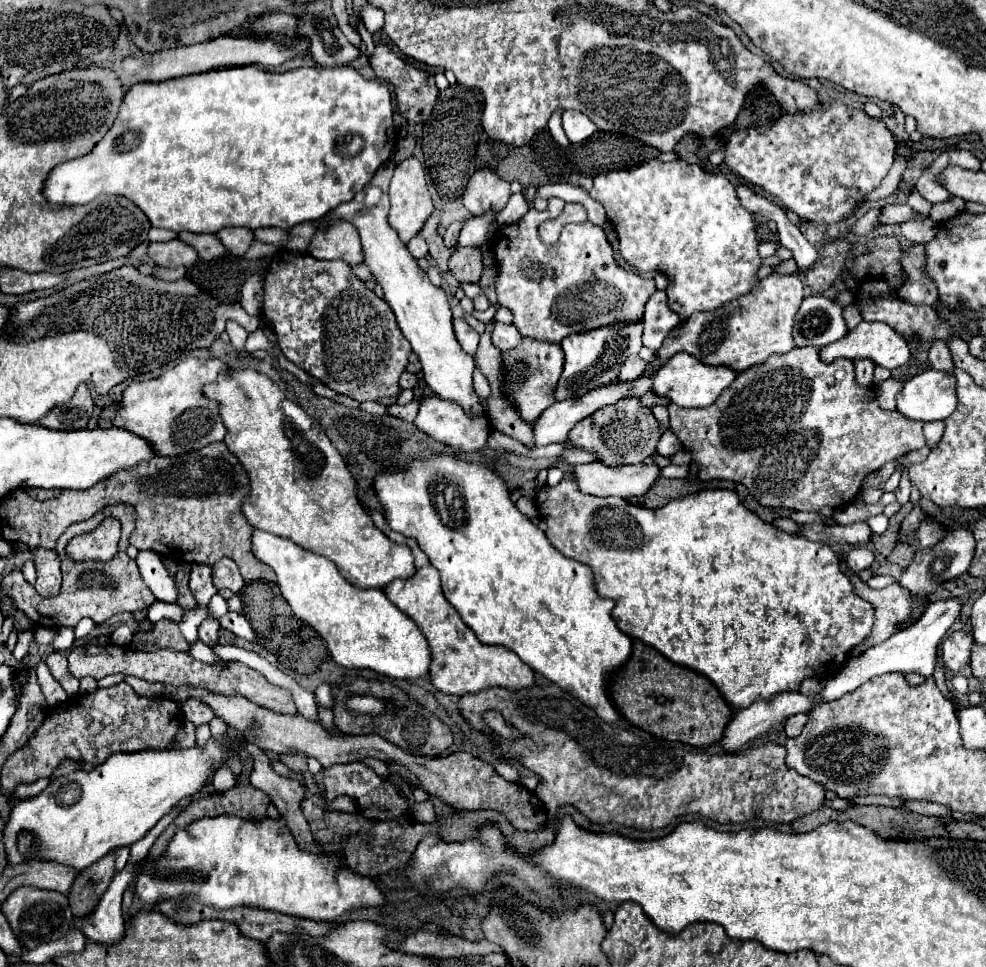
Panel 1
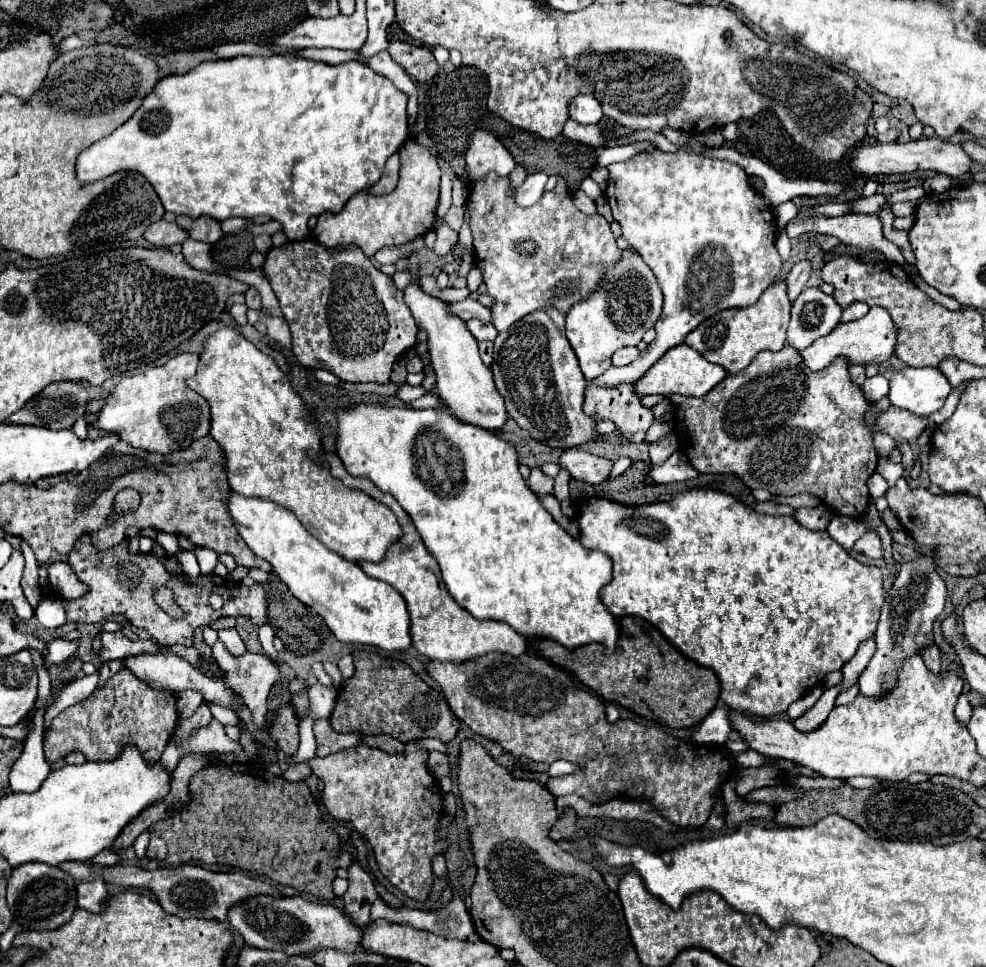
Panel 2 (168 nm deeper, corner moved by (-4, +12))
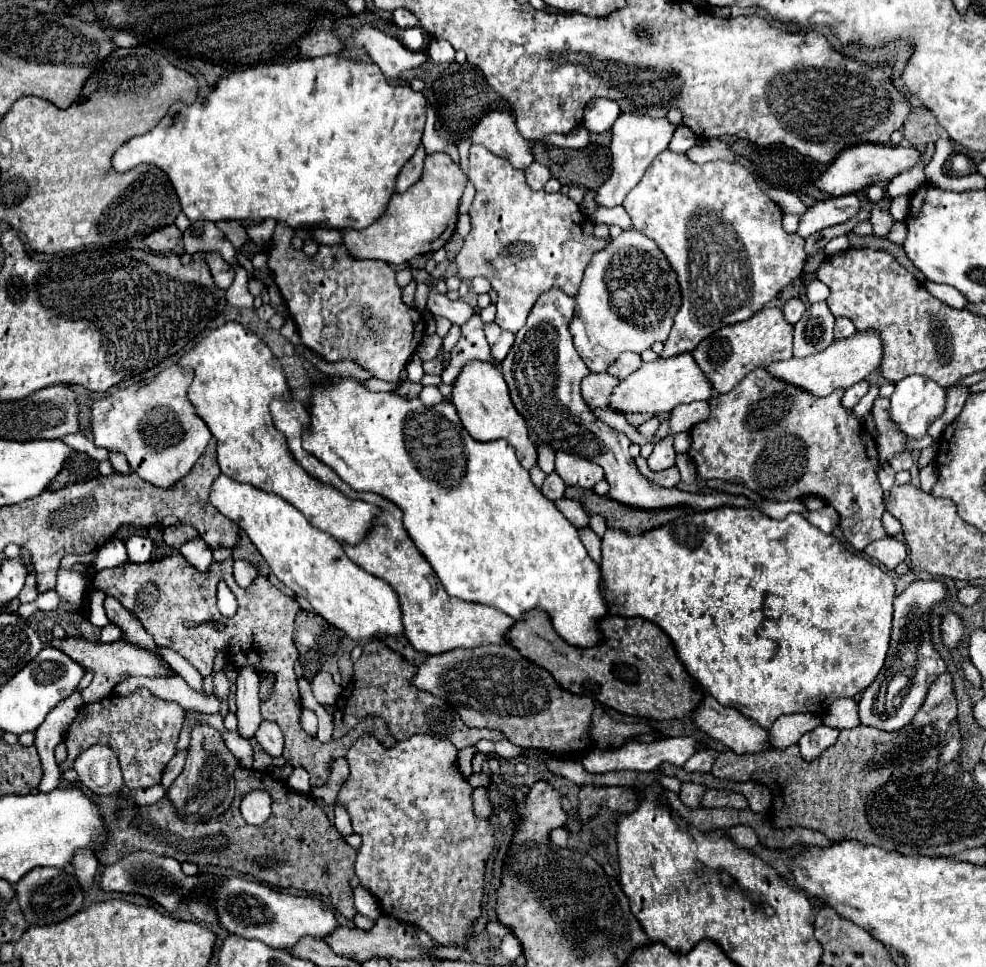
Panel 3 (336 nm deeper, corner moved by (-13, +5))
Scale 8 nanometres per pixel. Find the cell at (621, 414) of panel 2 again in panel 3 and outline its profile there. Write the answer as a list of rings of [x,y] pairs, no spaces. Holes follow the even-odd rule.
[[[589,373],[581,381],[581,395],[587,405],[609,409],[609,395],[617,383],[619,379],[613,379],[609,373]]]

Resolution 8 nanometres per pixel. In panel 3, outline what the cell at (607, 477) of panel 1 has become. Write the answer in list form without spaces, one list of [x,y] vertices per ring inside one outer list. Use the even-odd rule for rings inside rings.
[[[559,451],[555,457],[555,471],[567,485],[577,485],[591,489],[597,481],[603,479],[603,471],[597,463]]]

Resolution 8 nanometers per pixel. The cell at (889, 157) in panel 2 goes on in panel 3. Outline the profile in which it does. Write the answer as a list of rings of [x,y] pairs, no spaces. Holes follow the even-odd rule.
[[[861,143],[855,147],[849,147],[845,151],[841,151],[835,161],[815,179],[815,187],[829,193],[829,195],[847,195],[847,193],[855,193],[863,187],[869,187],[873,183],[879,183],[883,179],[893,179],[895,175],[907,171],[909,167],[913,167],[919,161],[921,153],[913,147],[883,147],[883,145],[873,145],[873,143]]]

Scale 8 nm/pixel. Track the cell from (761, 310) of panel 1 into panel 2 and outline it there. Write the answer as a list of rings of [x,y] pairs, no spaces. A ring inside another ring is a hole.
[[[780,280],[768,286],[756,304],[748,308],[730,308],[706,318],[698,328],[686,336],[686,344],[700,352],[708,362],[726,368],[730,374],[746,368],[762,350],[782,350],[786,346],[786,330],[790,322],[790,298],[786,282]]]

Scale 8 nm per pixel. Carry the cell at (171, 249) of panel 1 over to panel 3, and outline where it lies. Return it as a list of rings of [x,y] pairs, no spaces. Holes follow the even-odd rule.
[[[175,225],[163,227],[145,237],[145,245],[155,253],[169,253],[181,241],[181,231]]]

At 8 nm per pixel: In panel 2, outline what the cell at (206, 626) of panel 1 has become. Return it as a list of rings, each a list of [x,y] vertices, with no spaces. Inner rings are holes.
[[[222,628],[222,630],[218,630],[218,640],[224,642],[224,646],[226,646],[232,654],[236,654],[236,656],[246,650],[246,648],[244,648],[244,642],[240,640],[240,636],[238,636],[238,632],[236,632],[236,628]]]

